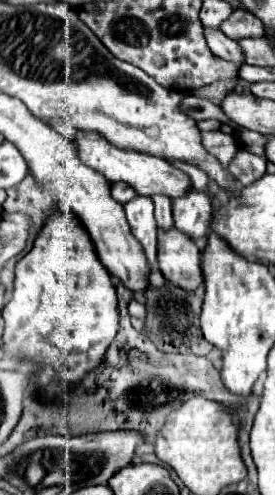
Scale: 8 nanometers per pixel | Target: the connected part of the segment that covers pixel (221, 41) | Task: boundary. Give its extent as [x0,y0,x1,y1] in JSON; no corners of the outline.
[203,26,243,66]

